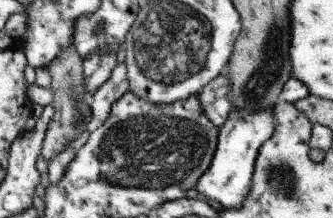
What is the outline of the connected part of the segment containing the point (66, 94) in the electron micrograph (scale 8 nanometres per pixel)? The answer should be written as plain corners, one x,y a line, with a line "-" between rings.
67,45
63,47
57,57
51,59
47,63
47,72
51,77
51,82
48,90
51,90
53,116
48,122
47,129
42,139
40,154
43,156
45,162
49,161
51,157
55,157
55,153
59,153
67,143
79,134
82,134
89,119
91,119
91,110
89,108
89,95
87,90
83,88
83,66
82,60
78,57
75,47

